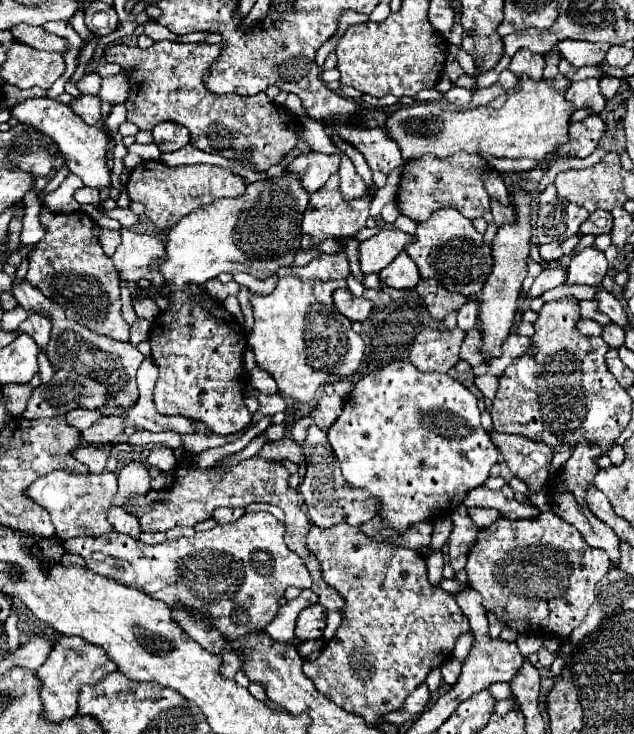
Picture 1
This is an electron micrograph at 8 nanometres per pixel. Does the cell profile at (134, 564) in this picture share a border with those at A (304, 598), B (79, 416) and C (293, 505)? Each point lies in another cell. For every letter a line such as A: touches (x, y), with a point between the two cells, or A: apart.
A: touches (271, 619)
B: apart
C: touches (296, 554)

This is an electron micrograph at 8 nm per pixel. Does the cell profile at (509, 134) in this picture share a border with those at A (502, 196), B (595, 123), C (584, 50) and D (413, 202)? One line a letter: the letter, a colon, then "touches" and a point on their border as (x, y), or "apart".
A: apart
B: touches (566, 140)
C: touches (558, 52)
D: touches (440, 157)

